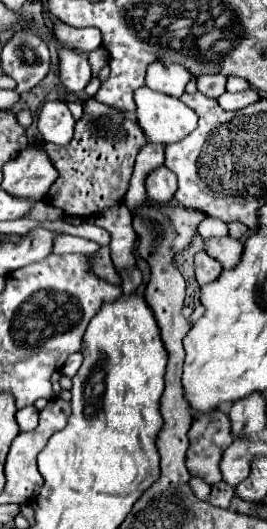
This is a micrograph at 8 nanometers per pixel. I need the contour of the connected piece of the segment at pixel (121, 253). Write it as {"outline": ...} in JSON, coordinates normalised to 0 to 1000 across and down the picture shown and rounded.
{"outline":[[[464,384],[427,388],[412,395],[390,395],[382,403],[337,410],[337,422],[397,433],[412,440],[412,471],[419,471],[419,493],[427,505],[502,505],[502,437],[487,433],[487,399]]]}

